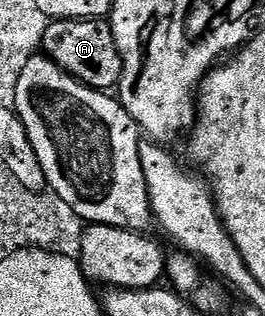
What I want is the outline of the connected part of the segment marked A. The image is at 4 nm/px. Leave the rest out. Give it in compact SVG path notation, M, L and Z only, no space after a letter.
M50 20L41 40L41 49L63 71L67 71L76 81L89 85L92 89L109 91L121 84L123 59L113 38L113 26L108 20L54 21Z

